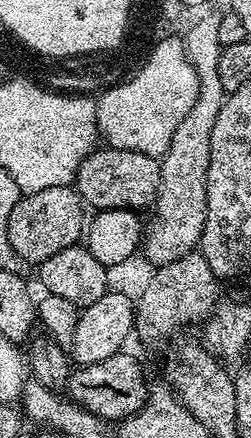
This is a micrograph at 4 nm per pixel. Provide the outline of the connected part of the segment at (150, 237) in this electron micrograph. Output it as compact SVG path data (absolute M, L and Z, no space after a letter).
M204 16L196 20L182 36L184 49L196 71L198 78L198 98L194 106L190 106L190 114L182 118L178 130L174 130L174 138L170 138L170 146L160 162L160 194L154 201L156 217L152 225L142 232L142 256L152 266L169 264L193 251L202 238L202 230L206 226L206 170L210 166L210 134L214 130L214 122L222 110L226 94L222 90L222 81L218 79L218 58L220 43L218 42L218 22L220 16Z

